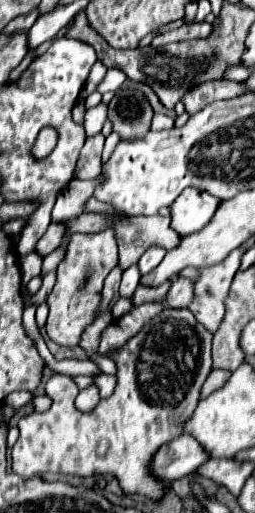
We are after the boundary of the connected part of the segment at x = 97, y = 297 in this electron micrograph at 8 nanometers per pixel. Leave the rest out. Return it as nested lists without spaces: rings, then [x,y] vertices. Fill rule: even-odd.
[[[104,229],[98,233],[71,236],[66,256],[56,269],[56,285],[48,295],[50,315],[46,321],[46,333],[52,341],[64,347],[74,347],[80,341],[82,331],[94,321],[94,307],[98,307],[102,297],[102,289],[106,275],[118,263],[118,245],[112,229]],[[82,281],[85,281],[82,287]],[[94,289],[94,291],[90,291]]]

